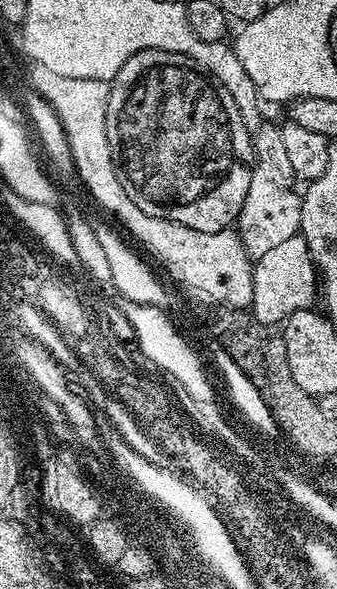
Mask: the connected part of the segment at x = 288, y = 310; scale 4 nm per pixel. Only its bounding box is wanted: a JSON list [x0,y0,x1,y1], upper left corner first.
[249,233,317,327]

